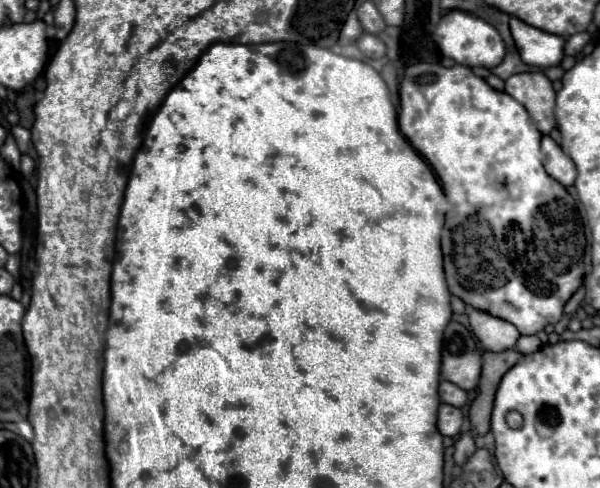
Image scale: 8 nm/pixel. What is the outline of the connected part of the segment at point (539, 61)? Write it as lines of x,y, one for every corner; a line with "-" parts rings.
511,17
509,25
511,25
511,35
515,37
517,51
527,65
547,69
547,67
555,67
563,61
565,39
561,35
545,33
515,17

